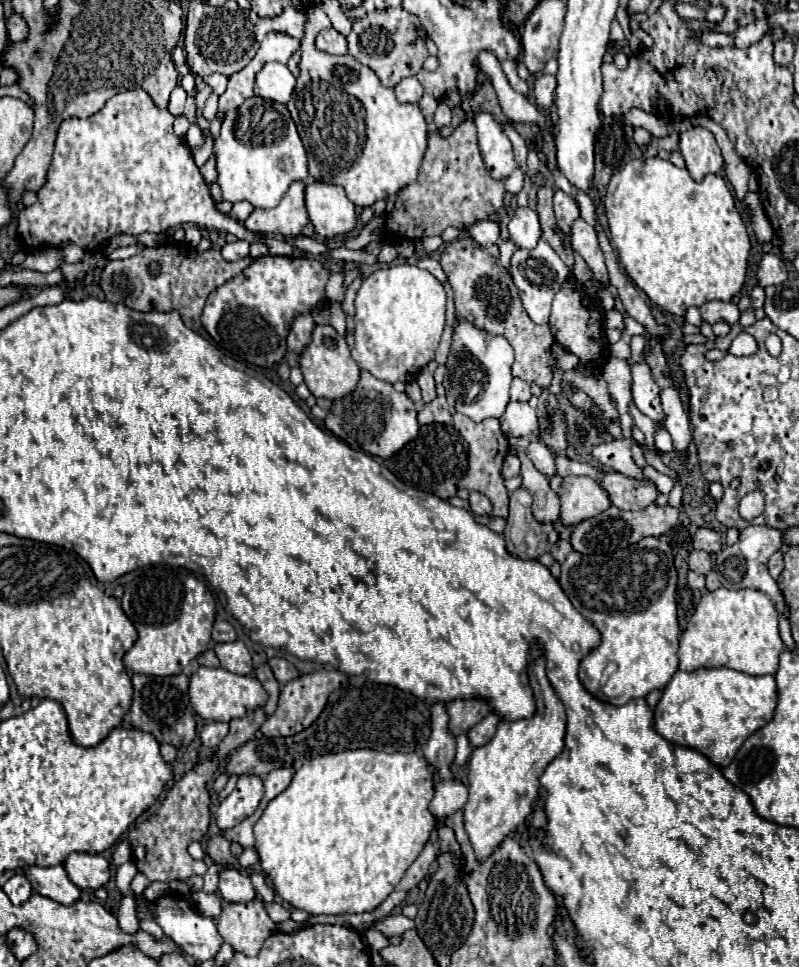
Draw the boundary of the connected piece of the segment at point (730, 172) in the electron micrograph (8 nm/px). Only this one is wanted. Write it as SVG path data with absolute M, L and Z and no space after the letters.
M696 116L694 120L696 120L696 124L708 128L708 130L716 136L716 142L718 142L718 146L720 146L720 150L722 150L722 156L724 156L724 170L726 170L726 176L728 176L730 184L734 186L736 196L742 200L744 194L748 192L748 176L750 176L752 168L750 168L748 162L736 152L734 144L730 142L730 138L726 136L726 132L724 132L722 126L718 126L714 120L704 118L704 116Z

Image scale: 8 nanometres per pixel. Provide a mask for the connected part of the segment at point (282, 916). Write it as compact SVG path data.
M278 902L264 904L264 908L266 908L268 916L270 916L274 922L284 922L284 920L288 920L288 918L290 918L290 912L288 912L282 904L278 904Z

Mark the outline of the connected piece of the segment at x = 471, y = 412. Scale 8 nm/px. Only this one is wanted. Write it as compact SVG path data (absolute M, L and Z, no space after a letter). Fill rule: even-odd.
M458 324L452 336L452 348L446 362L448 374L444 378L444 388L448 398L452 398L456 412L482 422L486 418L500 418L510 402L510 366L514 362L514 350L502 336L490 336L488 332L478 332L472 324Z

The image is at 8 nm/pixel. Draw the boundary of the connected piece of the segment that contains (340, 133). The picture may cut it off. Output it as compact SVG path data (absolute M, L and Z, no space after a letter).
M312 6L306 14L304 36L300 40L302 42L300 44L302 56L300 56L300 64L298 64L298 68L300 68L298 88L296 88L294 104L288 104L288 110L292 114L292 120L296 122L298 134L302 136L304 148L308 152L310 178L314 178L318 182L328 182L328 184L342 186L346 190L348 198L358 208L372 206L376 200L386 200L388 196L398 194L398 190L406 188L408 184L412 184L416 180L422 156L424 156L426 146L428 146L426 144L428 136L426 136L424 116L422 116L422 112L416 104L400 104L394 96L394 90L384 88L380 84L378 76L374 76L374 72L370 72L370 68L366 68L364 64L358 64L350 54L332 56L332 54L316 50L314 39L322 29L327 29L332 24L320 6Z

